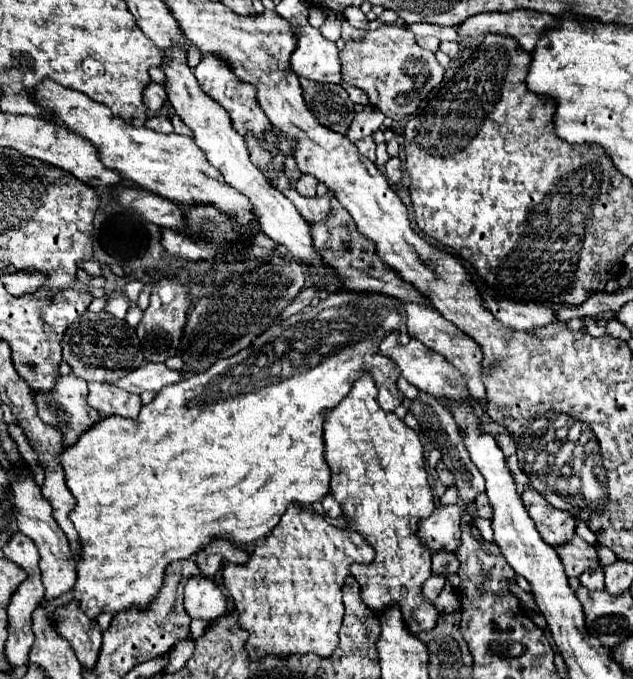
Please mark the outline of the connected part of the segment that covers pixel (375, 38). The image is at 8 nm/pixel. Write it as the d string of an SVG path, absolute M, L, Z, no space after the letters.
M380 25L376 31L368 31L360 41L348 41L340 51L340 59L344 81L366 91L370 103L394 121L412 115L420 101L444 77L444 67L436 61L432 51L416 45L408 25Z

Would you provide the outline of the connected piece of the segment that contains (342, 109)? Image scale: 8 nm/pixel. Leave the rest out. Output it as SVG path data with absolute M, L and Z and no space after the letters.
M300 79L304 103L312 115L328 129L346 135L354 119L354 103L342 85L322 85L310 79Z

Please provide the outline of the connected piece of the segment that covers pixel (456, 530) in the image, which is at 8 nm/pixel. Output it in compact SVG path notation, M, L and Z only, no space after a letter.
M436 505L432 515L422 519L418 537L430 547L432 553L438 553L442 549L454 553L454 549L458 549L462 511L464 509L460 505Z

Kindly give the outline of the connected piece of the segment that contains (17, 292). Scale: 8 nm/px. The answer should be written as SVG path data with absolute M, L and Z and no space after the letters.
M8 273L2 275L2 283L6 287L6 291L14 297L22 297L22 295L32 295L36 291L42 289L46 277L42 273Z

